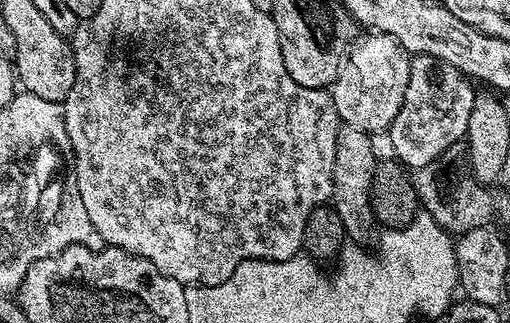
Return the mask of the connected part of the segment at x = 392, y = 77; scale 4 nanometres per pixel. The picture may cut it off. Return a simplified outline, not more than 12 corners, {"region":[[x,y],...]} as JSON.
{"region":[[356,34],[331,96],[346,126],[384,132],[404,102],[410,52]]}

